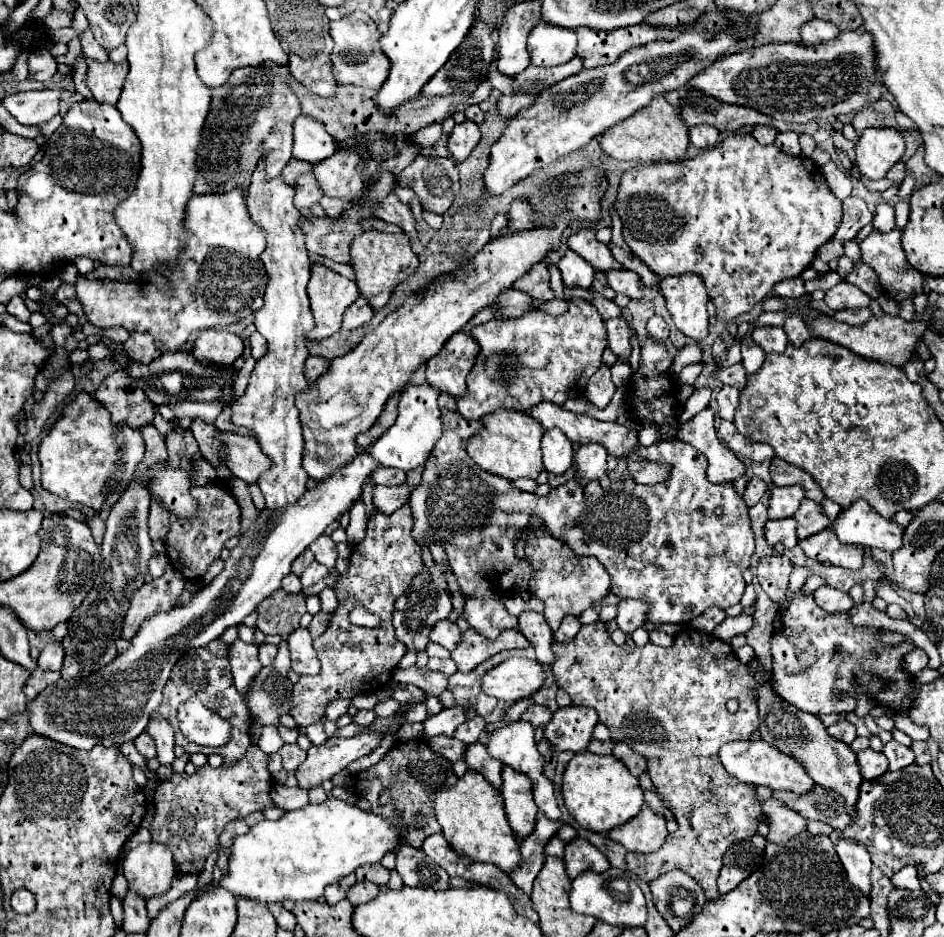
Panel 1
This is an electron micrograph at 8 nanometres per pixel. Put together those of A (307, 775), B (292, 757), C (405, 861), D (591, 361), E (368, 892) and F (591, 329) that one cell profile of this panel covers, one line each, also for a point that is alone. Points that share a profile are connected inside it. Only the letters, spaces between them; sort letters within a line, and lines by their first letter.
A
B
C
D F
E

